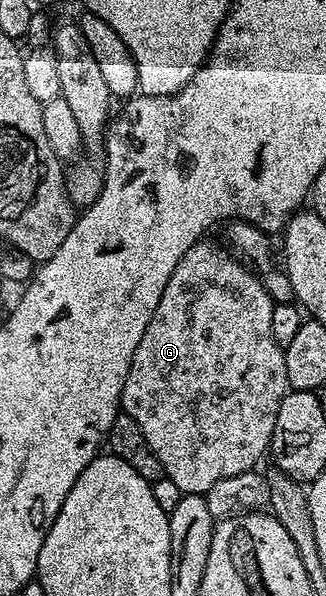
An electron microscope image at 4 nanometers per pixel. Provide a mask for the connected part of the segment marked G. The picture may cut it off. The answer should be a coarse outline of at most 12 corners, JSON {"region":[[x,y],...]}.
{"region":[[225,248],[176,263],[121,412],[184,495],[267,456],[276,303]]}

